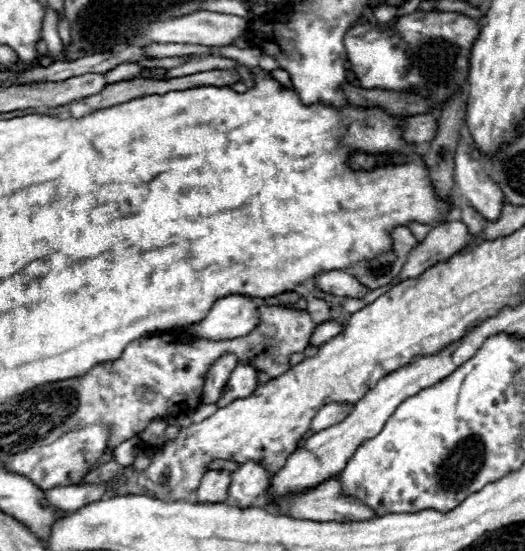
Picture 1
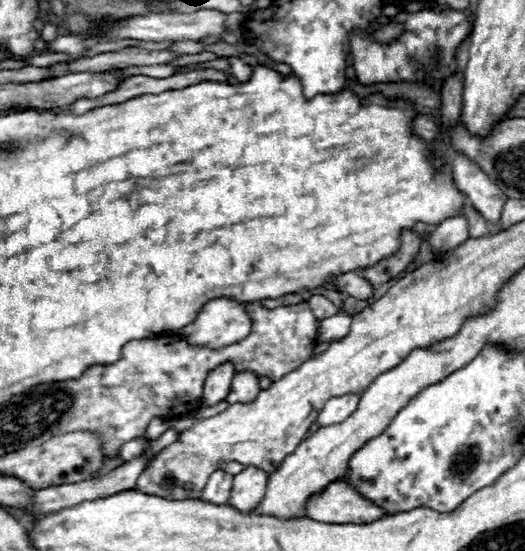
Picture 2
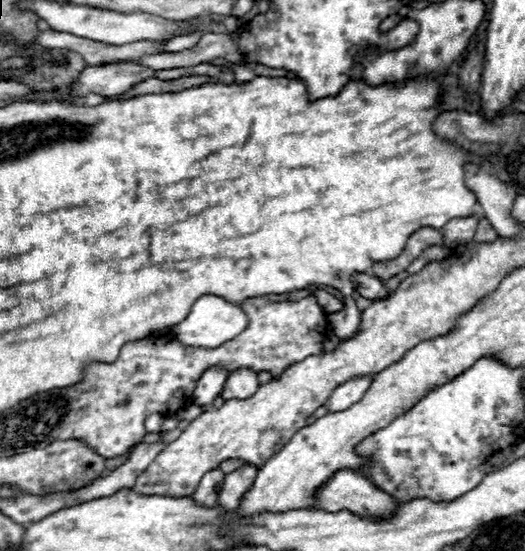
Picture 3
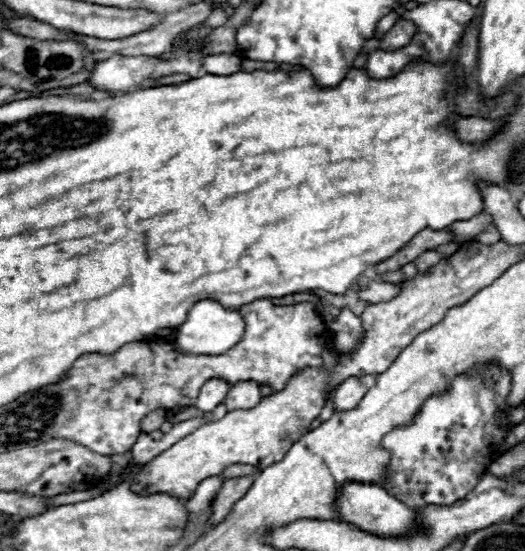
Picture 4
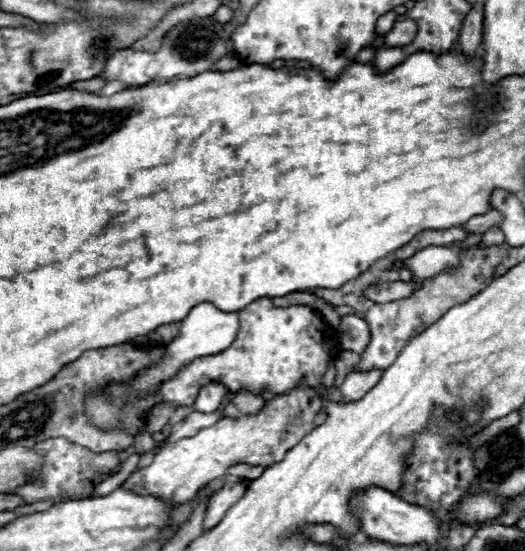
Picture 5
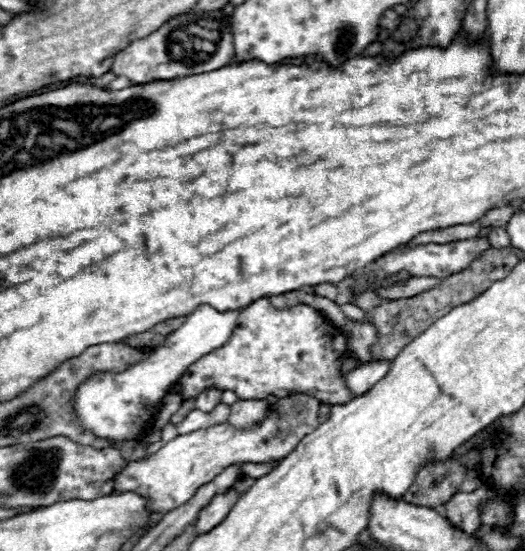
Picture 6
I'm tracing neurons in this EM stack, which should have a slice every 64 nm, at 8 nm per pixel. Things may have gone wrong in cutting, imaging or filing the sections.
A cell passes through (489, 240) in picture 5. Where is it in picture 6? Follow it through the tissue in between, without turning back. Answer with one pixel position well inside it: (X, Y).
(499, 237)

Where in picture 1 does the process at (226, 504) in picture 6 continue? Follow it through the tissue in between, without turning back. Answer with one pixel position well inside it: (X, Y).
(251, 480)

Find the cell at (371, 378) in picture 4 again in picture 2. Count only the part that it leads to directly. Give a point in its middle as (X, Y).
(339, 408)

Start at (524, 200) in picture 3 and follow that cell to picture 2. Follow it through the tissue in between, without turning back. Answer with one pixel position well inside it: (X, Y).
(515, 211)

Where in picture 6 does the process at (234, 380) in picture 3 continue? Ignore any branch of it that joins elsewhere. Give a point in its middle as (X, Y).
(244, 413)

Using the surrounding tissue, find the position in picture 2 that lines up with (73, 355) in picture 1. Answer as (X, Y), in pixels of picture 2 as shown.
(73, 355)

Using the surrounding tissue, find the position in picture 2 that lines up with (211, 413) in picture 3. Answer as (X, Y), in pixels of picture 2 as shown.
(216, 418)

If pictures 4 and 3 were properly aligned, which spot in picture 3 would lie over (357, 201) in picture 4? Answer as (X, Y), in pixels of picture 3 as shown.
(356, 202)

